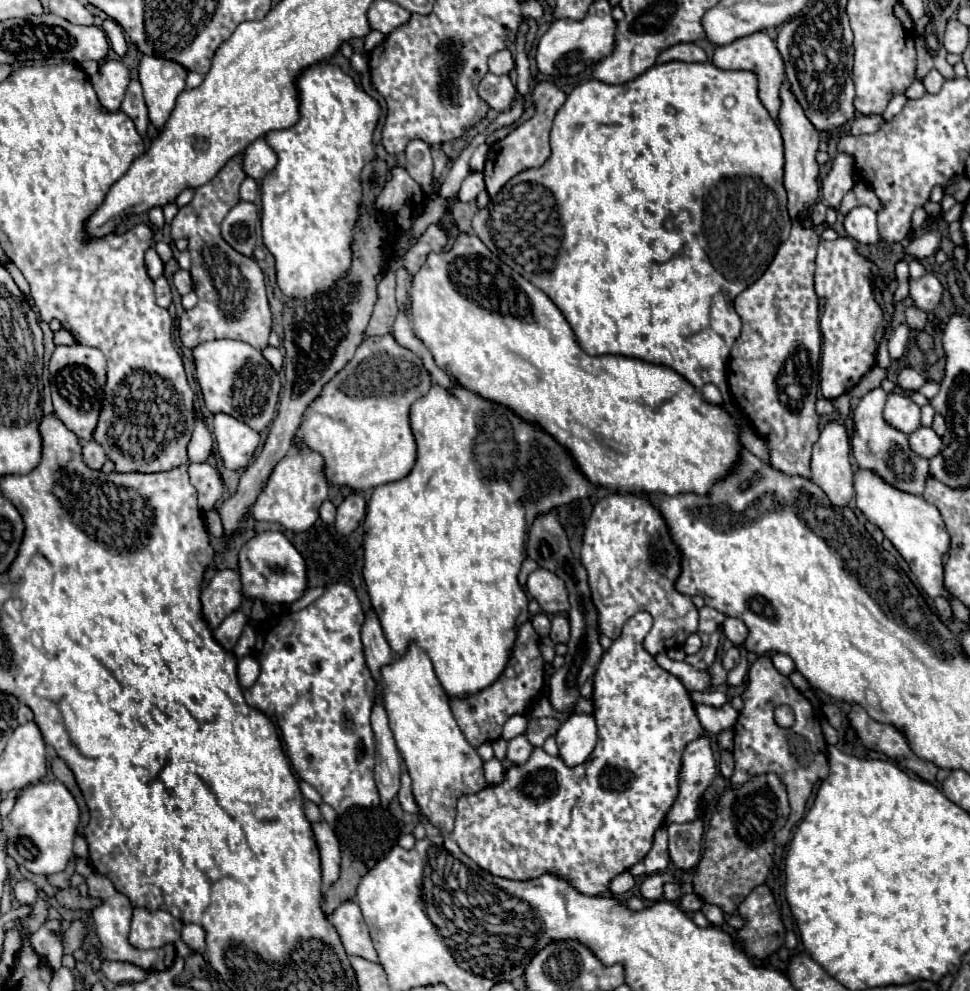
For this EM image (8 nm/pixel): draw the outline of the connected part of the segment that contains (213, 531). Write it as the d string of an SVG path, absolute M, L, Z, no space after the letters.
M211 510L205 514L205 522L207 522L207 532L215 538L223 536L223 526L221 526L221 518L217 516L215 510Z

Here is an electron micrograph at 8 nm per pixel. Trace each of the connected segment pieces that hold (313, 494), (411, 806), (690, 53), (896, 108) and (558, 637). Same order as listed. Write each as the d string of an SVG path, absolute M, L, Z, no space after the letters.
M297 446L291 456L283 458L271 472L267 486L259 494L251 516L255 520L277 522L291 532L307 532L319 518L319 506L327 500L329 484L323 476L323 458L303 446Z
M403 776L403 790L399 790L399 804L405 812L419 812L419 806L411 794L411 780L409 776Z
M681 42L675 44L667 50L663 50L657 58L657 64L665 64L665 62L673 62L673 60L681 60L681 62L705 62L707 56L705 52L697 46L697 44L689 44L689 42Z
M895 94L891 100L889 100L889 106L887 106L887 110L883 112L883 118L885 120L891 120L895 114L899 114L901 112L901 108L907 104L907 96L905 94Z
M555 616L553 618L551 640L555 644L567 644L567 640L569 640L569 620L565 616Z

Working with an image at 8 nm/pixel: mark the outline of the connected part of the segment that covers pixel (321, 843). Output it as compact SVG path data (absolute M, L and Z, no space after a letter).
M313 822L311 830L313 830L313 838L317 842L319 856L321 856L323 886L327 888L339 878L339 860L341 860L339 842L335 838L333 828L327 822Z

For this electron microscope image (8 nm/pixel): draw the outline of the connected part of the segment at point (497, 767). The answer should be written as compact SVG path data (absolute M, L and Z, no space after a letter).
M497 758L485 762L483 766L485 766L485 780L489 784L499 784L499 780L503 780L503 772L505 770L503 770L503 766L501 766L501 762Z

